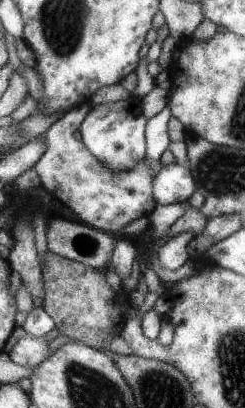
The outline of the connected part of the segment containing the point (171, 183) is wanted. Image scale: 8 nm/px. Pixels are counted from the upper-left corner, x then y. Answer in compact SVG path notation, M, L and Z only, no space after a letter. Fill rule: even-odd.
M162 164L154 177L151 192L155 203L159 205L181 203L198 190L186 165Z

